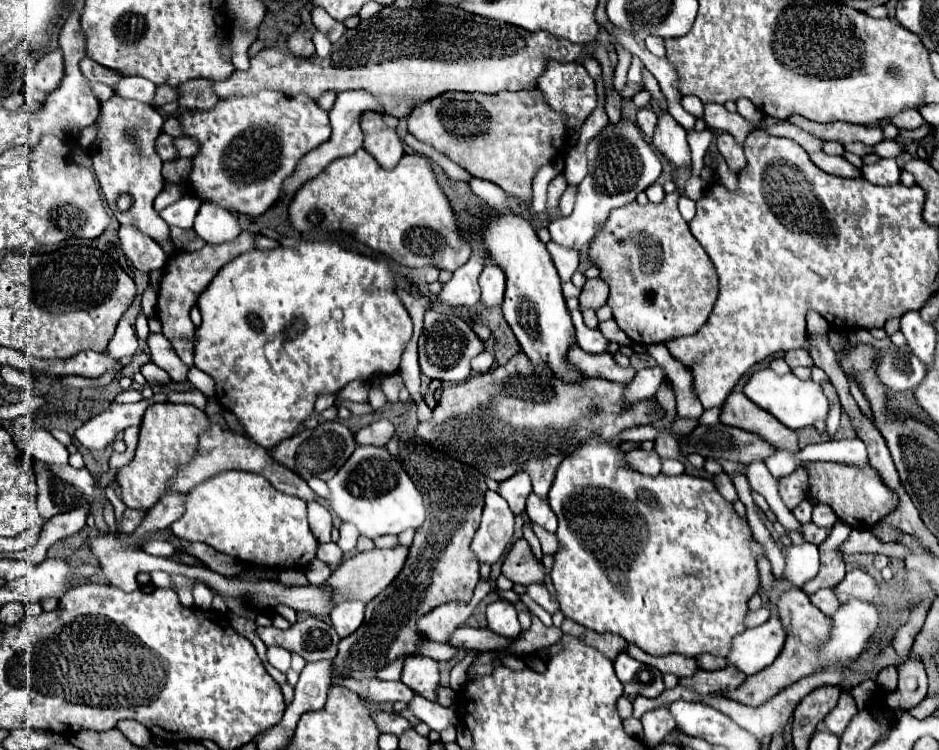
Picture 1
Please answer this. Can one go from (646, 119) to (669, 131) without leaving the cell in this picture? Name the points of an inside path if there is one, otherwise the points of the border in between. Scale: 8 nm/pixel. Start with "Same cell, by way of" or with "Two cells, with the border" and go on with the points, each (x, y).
Two cells, with the border (651, 142), (658, 122), (658, 116)

